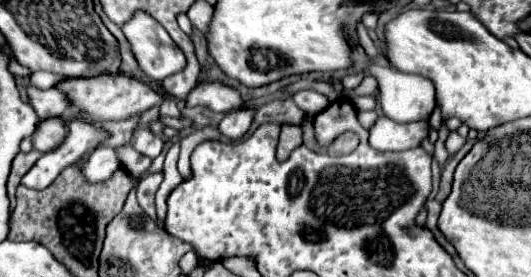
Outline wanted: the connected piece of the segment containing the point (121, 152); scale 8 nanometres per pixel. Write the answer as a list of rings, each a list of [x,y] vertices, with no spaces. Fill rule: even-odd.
[[[117,148],[117,156],[131,176],[141,176],[149,168],[149,158],[139,154],[135,148]]]

